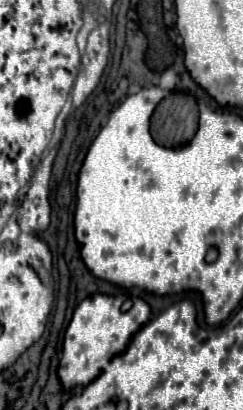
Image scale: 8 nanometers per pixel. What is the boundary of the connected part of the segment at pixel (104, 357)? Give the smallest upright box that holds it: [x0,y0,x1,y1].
[58,294,150,390]

